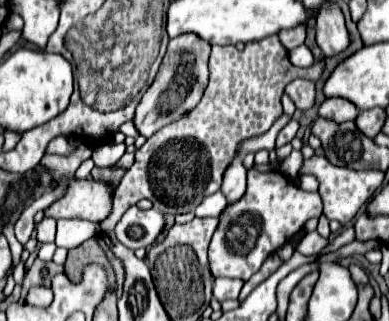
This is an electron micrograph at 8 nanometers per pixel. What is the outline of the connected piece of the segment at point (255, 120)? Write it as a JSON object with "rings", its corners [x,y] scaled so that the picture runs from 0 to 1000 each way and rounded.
{"rings":[[[697,112],[666,137],[635,137],[620,162],[604,143],[548,143],[537,181],[537,268],[522,312],[465,374],[419,393],[378,430],[378,442],[347,474],[342,517],[321,536],[296,592],[290,648],[254,704],[265,717],[290,717],[326,648],[362,617],[388,623],[419,667],[496,660],[522,617],[568,586],[573,536],[604,492],[609,449],[630,430],[686,411],[728,355],[722,299],[733,293],[733,268],[758,243],[815,255],[830,237],[830,218],[830,187],[815,187],[794,212],[753,206],[717,112]]]}

